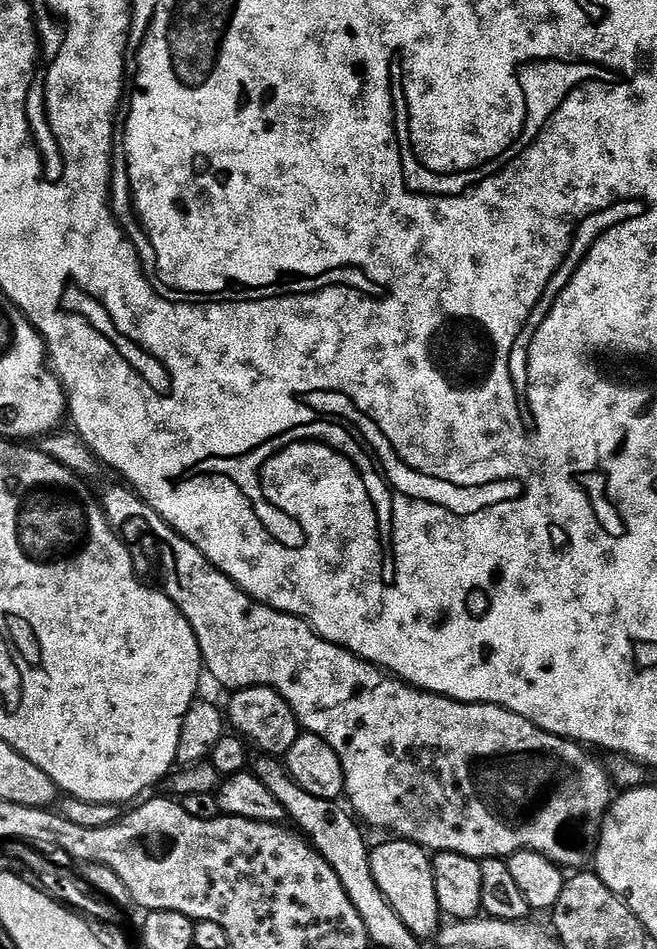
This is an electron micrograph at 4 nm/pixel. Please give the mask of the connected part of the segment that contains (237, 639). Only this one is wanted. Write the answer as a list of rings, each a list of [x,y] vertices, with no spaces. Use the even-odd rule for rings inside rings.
[[[168,524],[164,528],[164,561],[159,564],[163,567],[168,564],[168,577],[162,580],[163,591],[180,607],[180,613],[190,622],[194,634],[200,643],[200,659],[203,667],[227,690],[237,688],[273,688],[284,697],[284,701],[294,710],[296,720],[304,732],[313,732],[322,738],[338,754],[344,771],[344,791],[351,811],[365,825],[372,828],[389,828],[389,833],[397,837],[412,840],[425,850],[438,852],[457,852],[466,854],[475,860],[489,860],[492,856],[507,858],[516,852],[537,852],[547,860],[553,860],[565,870],[580,870],[584,864],[593,859],[596,854],[596,845],[600,842],[600,828],[604,825],[604,818],[608,815],[614,801],[614,783],[608,774],[608,769],[591,756],[591,751],[585,750],[577,741],[563,740],[549,732],[543,732],[526,718],[514,714],[510,710],[500,708],[496,704],[464,704],[461,700],[451,700],[448,696],[437,696],[435,692],[425,692],[413,688],[395,676],[385,675],[375,664],[361,660],[353,652],[331,644],[312,630],[311,624],[299,616],[291,616],[289,612],[280,612],[271,608],[269,604],[247,596],[236,583],[226,574],[222,574],[206,557],[199,552],[186,538],[182,538]]]

